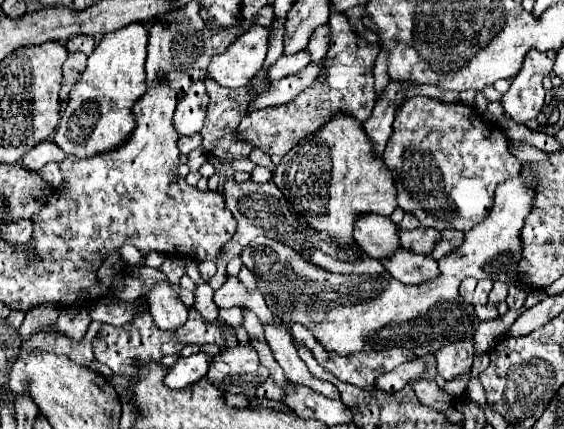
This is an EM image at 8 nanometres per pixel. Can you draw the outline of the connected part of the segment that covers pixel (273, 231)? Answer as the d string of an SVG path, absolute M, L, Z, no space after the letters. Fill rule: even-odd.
M228 178L228 180L224 182L222 196L224 196L226 206L230 208L230 212L232 212L234 218L236 218L237 229L236 236L233 236L232 240L225 244L218 255L216 274L208 280L208 283L214 291L220 288L226 281L226 267L229 259L240 256L242 250L249 245L250 240L258 238L258 236L268 236L268 238L280 240L282 244L288 244L288 246L292 246L292 248L298 250L298 252L300 252L302 248L318 248L318 250L322 250L324 254L336 258L336 260L350 262L350 256L348 256L348 254L352 254L352 252L350 252L348 248L338 252L338 250L332 246L332 242L322 240L322 236L320 236L316 230L312 230L310 226L306 226L304 218L300 218L300 216L296 214L296 210L290 206L290 202L284 198L284 194L276 188L276 184L274 184L272 180L266 182L266 184L256 184L256 182L252 182L252 180L236 182L236 180Z

